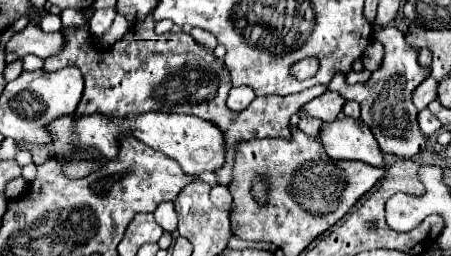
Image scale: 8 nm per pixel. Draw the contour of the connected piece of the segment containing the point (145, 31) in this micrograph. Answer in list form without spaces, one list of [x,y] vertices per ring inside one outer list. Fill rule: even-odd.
[[[148,16],[142,24],[136,24],[110,48],[98,48],[92,44],[92,34],[86,28],[62,28],[66,46],[60,54],[44,60],[43,69],[55,72],[66,66],[82,70],[86,86],[78,104],[80,114],[104,112],[104,114],[142,114],[150,110],[158,112],[184,112],[194,114],[216,124],[226,136],[230,150],[240,140],[252,138],[290,138],[290,118],[298,112],[308,98],[316,98],[326,92],[326,86],[314,86],[292,96],[259,96],[242,112],[226,108],[226,96],[232,88],[230,74],[224,62],[214,52],[198,46],[190,34],[168,32],[162,36],[154,34],[154,22]]]

